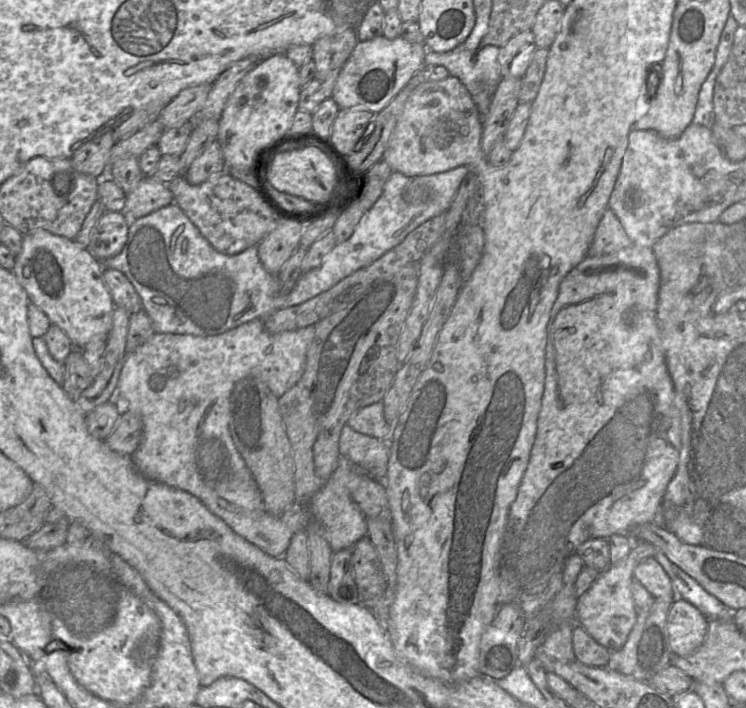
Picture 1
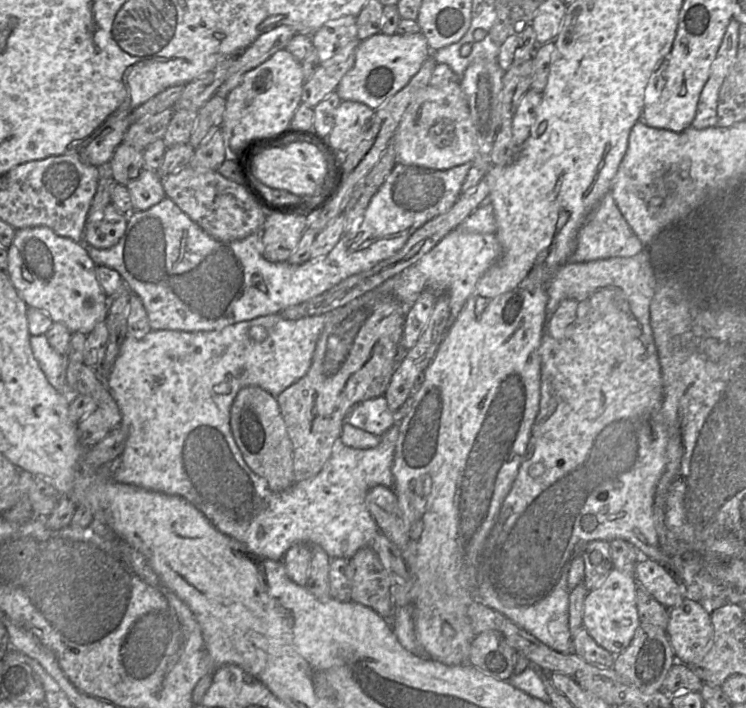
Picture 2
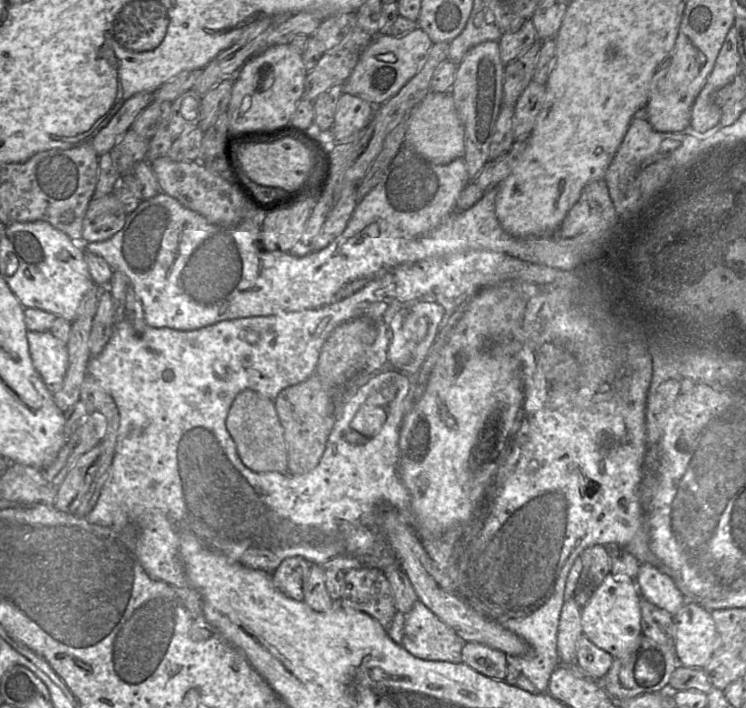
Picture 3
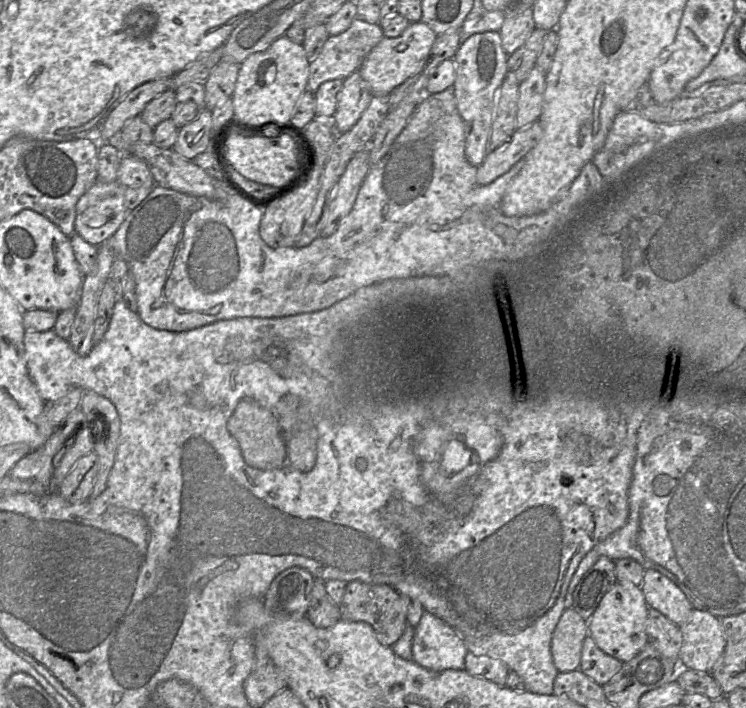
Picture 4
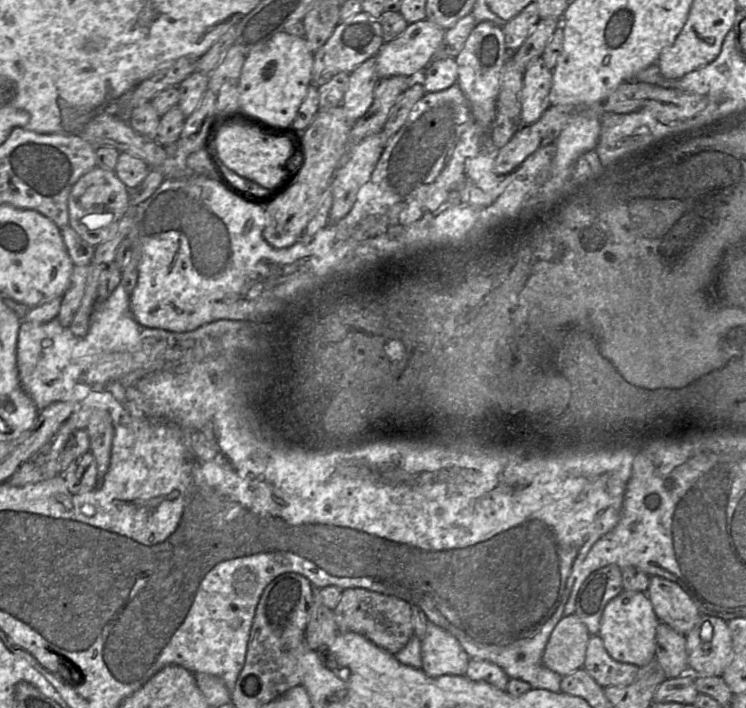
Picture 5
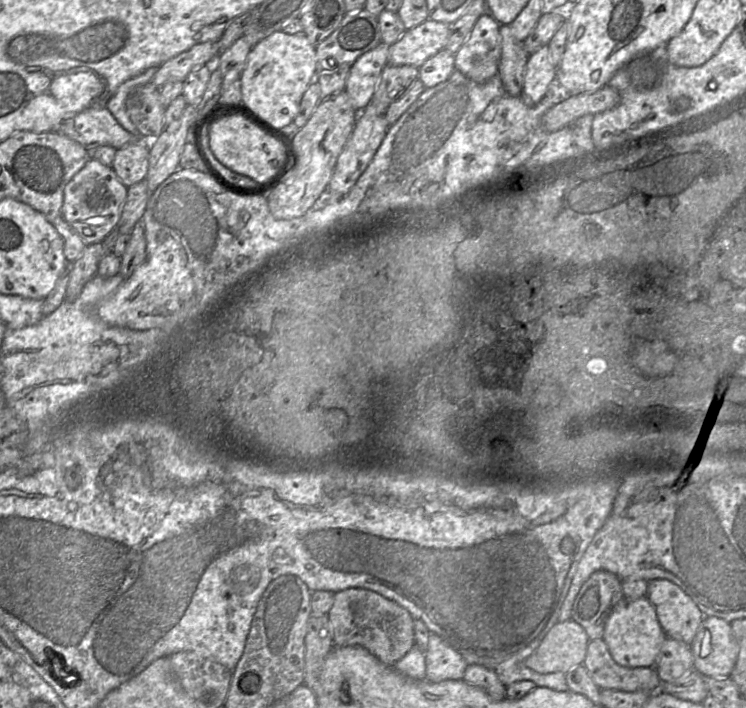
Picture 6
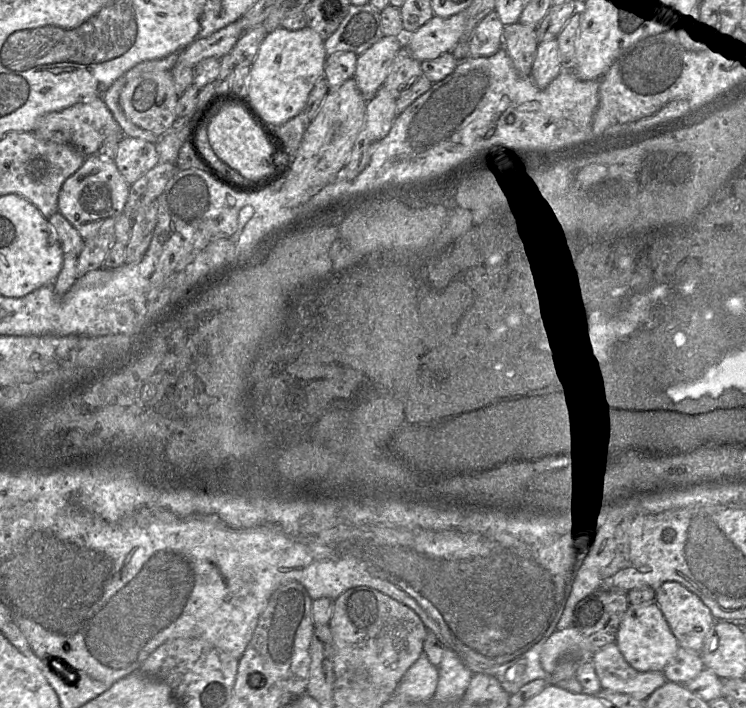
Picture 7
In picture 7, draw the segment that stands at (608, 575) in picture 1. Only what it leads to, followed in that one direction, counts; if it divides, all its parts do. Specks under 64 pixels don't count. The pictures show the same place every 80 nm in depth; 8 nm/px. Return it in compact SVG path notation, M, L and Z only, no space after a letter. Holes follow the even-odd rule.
M656 602L629 605L621 621L615 644L626 662L639 672L663 672L679 645Z

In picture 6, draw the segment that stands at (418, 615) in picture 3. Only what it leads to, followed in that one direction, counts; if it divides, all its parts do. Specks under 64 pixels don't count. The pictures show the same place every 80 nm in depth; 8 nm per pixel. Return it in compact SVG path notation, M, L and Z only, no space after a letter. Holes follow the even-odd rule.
M431 632L426 666L426 679L438 683L448 679L463 680L468 663L456 648Z

